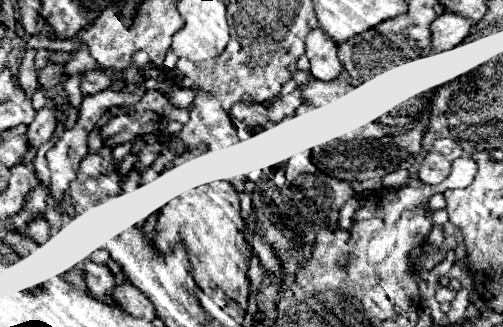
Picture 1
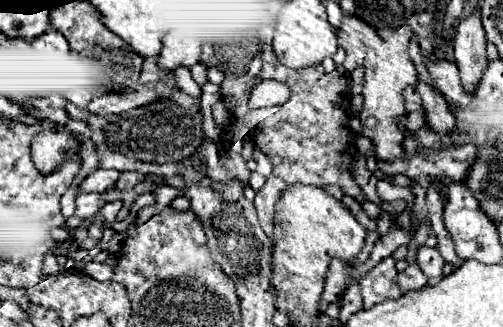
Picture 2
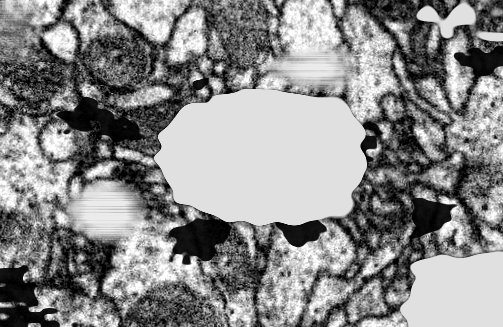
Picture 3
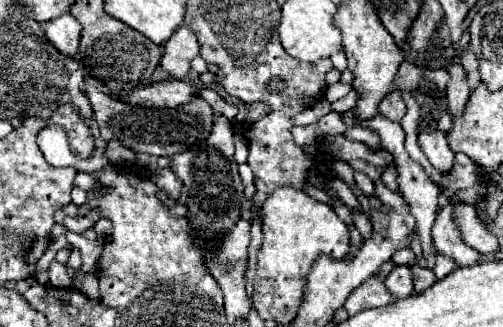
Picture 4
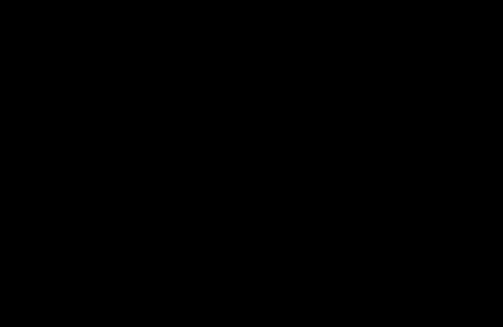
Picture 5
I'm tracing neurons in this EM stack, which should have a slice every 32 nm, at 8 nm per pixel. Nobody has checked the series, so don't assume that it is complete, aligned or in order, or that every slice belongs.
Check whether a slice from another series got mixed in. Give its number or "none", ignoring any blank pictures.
none

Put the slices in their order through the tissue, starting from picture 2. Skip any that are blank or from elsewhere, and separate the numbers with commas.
2, 3, 4, 1

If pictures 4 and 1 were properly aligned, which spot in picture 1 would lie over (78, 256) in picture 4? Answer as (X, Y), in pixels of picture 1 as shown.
(437, 288)

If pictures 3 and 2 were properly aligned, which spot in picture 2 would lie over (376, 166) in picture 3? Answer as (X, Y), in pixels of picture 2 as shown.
(389, 155)

